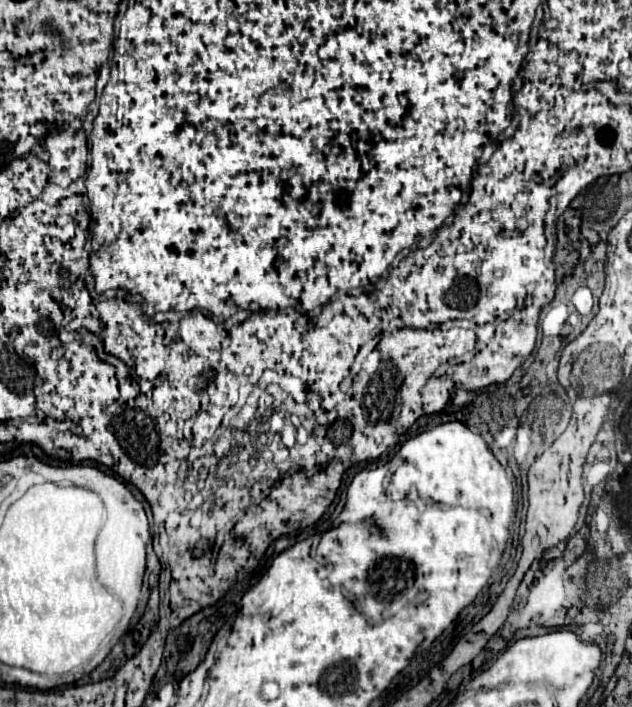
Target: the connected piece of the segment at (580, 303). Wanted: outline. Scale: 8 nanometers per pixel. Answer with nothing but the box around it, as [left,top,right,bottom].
[573,288,593,314]

